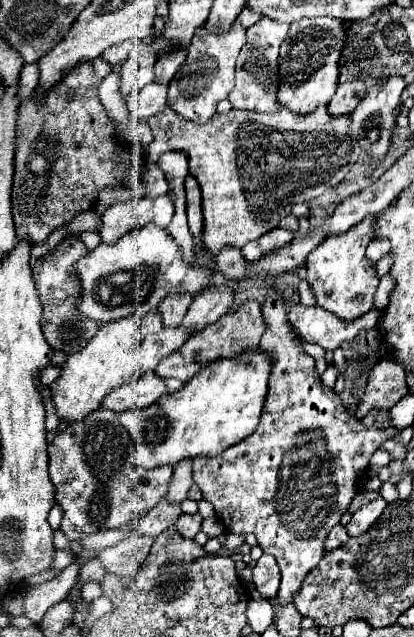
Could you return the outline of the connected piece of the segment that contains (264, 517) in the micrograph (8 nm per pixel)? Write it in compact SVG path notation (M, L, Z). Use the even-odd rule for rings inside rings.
M270 289L266 295L262 315L268 329L260 341L260 351L266 351L274 357L274 367L258 429L216 457L196 457L192 465L194 483L204 493L204 499L214 505L224 527L240 535L252 531L262 551L276 557L282 573L278 599L280 603L292 603L292 595L300 589L308 571L312 571L322 559L328 531L340 523L342 513L346 513L352 497L356 495L356 481L366 475L368 459L388 437L374 425L364 427L360 419L346 413L346 407L332 389L322 387L320 377L314 373L314 359L300 349L300 339L292 333L292 327L286 319L284 301L274 289Z

